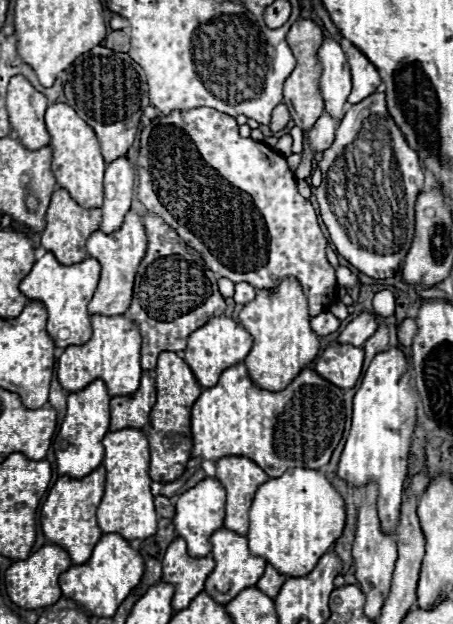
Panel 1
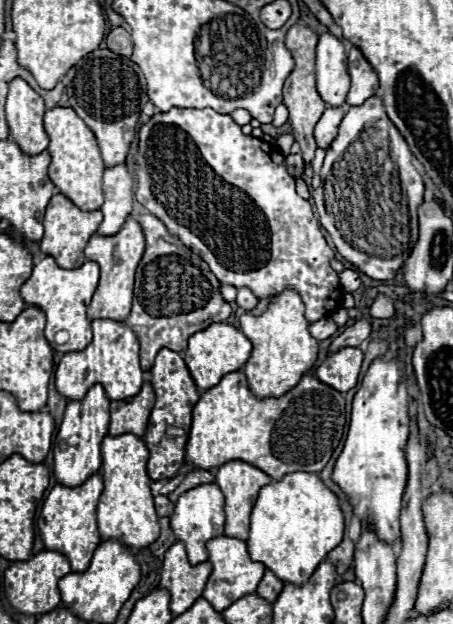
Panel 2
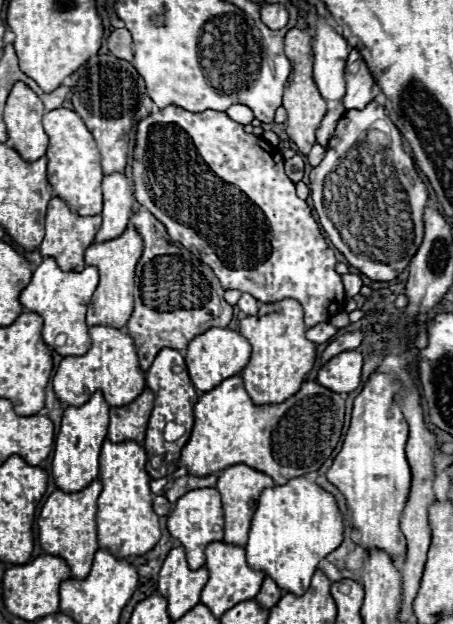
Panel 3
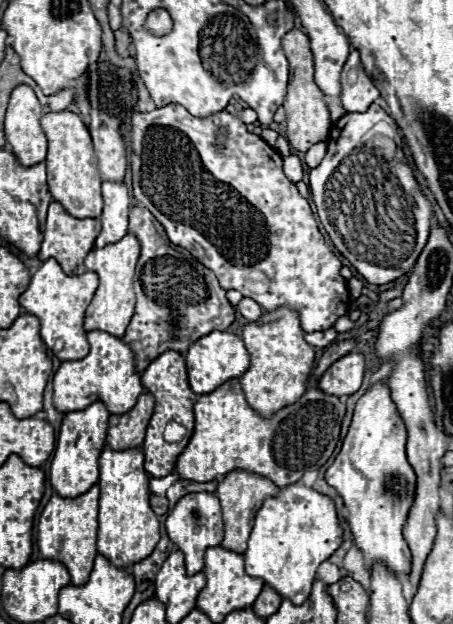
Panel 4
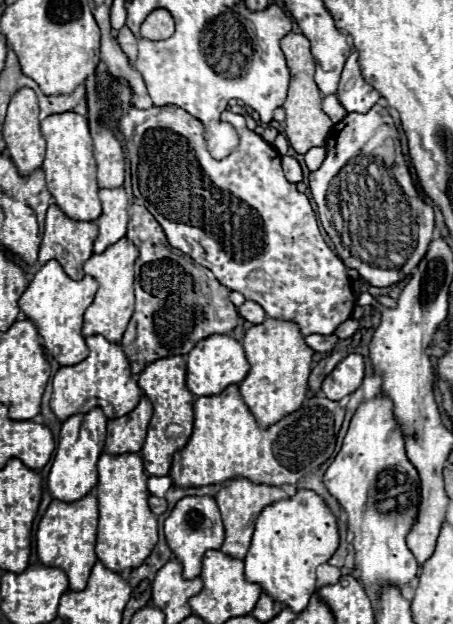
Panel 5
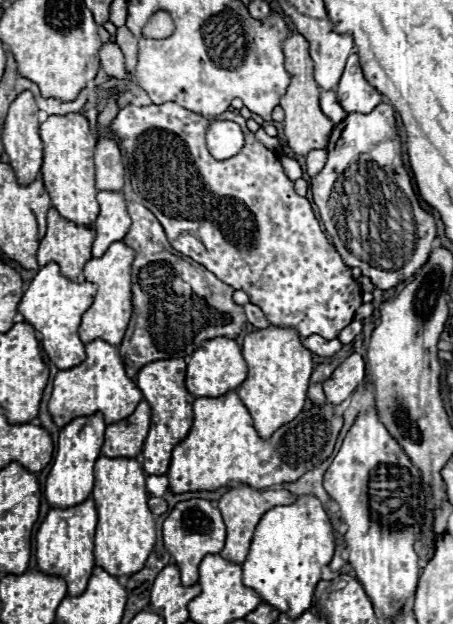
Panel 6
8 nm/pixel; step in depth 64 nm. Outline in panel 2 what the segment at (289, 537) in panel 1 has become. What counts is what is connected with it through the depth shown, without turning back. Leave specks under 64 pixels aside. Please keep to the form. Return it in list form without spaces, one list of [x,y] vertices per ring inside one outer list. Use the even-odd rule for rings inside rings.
[[[292,472],[282,480],[260,488],[250,514],[248,552],[256,562],[266,564],[280,580],[304,584],[316,566],[342,540],[344,514],[338,496],[314,472]]]

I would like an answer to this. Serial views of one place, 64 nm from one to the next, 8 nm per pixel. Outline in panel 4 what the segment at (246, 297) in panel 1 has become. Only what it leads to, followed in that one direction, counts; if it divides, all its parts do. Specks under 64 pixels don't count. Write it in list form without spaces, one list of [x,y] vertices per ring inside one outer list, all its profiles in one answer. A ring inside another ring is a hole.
[[[242,298],[236,308],[238,308],[238,312],[240,312],[248,322],[254,322],[254,320],[260,318],[260,314],[262,314],[262,306],[260,306],[258,302],[254,302],[252,298]]]

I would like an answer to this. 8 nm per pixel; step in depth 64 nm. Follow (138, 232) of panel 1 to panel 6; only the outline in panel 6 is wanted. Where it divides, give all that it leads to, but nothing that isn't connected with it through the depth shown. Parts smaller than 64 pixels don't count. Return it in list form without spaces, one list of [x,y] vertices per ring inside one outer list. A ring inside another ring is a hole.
[[[114,242],[102,258],[90,258],[84,266],[84,276],[88,282],[98,286],[98,294],[94,296],[94,304],[86,310],[80,324],[82,342],[90,342],[92,338],[104,338],[104,342],[112,342],[118,346],[124,338],[130,314],[132,314],[132,262],[136,252],[124,242]]]

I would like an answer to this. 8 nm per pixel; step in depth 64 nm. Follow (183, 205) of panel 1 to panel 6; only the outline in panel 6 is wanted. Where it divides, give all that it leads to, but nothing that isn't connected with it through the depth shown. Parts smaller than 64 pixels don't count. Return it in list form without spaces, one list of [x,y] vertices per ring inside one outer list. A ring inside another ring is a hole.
[[[166,102],[162,106],[128,104],[118,112],[110,128],[120,140],[134,140],[134,192],[164,226],[168,240],[176,250],[214,272],[218,280],[234,290],[244,290],[250,302],[264,310],[270,324],[296,328],[302,338],[310,334],[320,334],[328,340],[336,338],[340,330],[352,322],[356,308],[362,306],[360,284],[352,278],[352,268],[348,268],[334,246],[328,244],[310,200],[296,194],[294,184],[282,170],[278,154],[258,142],[254,132],[246,128],[246,120],[240,114],[224,112],[220,114],[220,120],[236,122],[246,140],[244,148],[228,160],[214,160],[206,150],[204,134],[208,120],[176,106],[174,102]]]

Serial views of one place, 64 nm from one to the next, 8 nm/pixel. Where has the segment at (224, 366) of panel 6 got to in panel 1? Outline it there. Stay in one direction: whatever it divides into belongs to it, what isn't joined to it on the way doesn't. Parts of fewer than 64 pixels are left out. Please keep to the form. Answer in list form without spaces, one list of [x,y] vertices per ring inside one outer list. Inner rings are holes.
[[[214,316],[202,328],[194,330],[188,336],[188,348],[184,350],[184,360],[192,368],[200,386],[210,388],[218,382],[222,370],[226,370],[236,362],[242,362],[248,356],[250,348],[252,348],[252,336],[248,334],[248,330],[244,330],[244,326],[236,324],[230,316]]]

